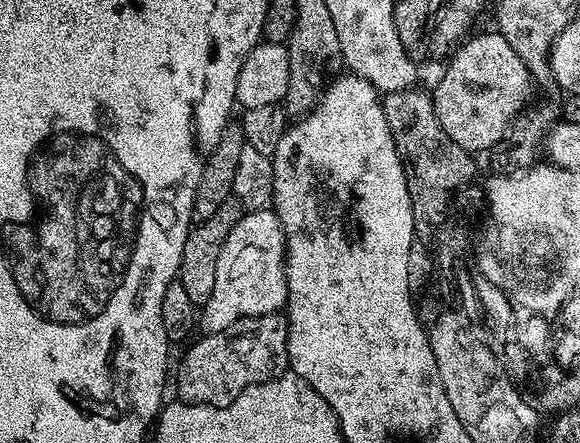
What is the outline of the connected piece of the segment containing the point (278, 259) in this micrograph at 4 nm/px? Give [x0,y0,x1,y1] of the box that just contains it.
[198,209,288,334]

